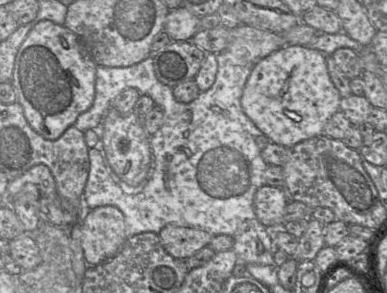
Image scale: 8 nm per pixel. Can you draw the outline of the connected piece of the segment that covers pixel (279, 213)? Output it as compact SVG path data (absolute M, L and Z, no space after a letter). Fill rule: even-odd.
M263 185L254 195L257 219L268 229L283 227L283 214L288 200L282 188Z

